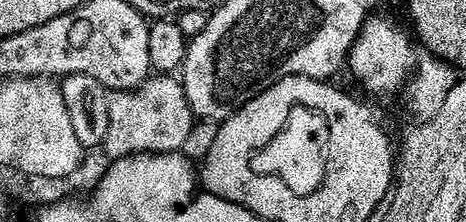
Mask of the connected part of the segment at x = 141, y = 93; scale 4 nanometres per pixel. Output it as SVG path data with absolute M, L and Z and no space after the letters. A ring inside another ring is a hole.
M172 75L150 77L132 92L114 93L109 99L105 110L108 132L103 145L108 159L182 151L193 132L195 117L186 100L184 84Z

